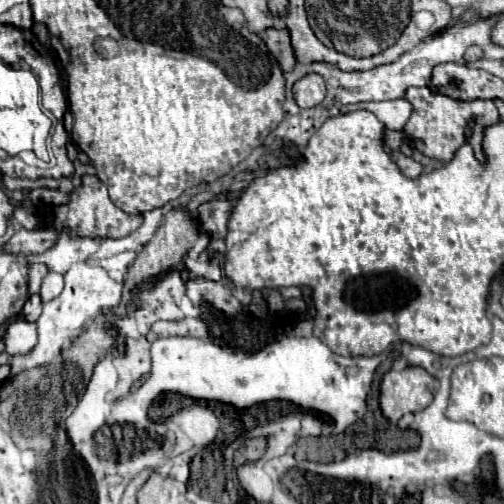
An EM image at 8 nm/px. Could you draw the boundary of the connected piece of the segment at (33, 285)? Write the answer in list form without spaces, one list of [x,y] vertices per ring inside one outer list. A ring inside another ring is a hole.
[[[30,264],[30,270],[28,270],[28,288],[30,288],[30,294],[36,294],[40,290],[40,284],[42,284],[42,278],[46,276],[48,268],[44,264]]]

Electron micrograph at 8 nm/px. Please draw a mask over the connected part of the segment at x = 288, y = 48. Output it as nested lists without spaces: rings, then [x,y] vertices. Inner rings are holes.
[[[266,28],[260,38],[266,42],[268,50],[276,56],[276,60],[280,62],[282,70],[284,72],[292,72],[292,68],[296,66],[296,54],[294,54],[294,48],[292,48],[292,42],[290,42],[290,32],[284,28],[284,30],[276,30],[276,28]]]

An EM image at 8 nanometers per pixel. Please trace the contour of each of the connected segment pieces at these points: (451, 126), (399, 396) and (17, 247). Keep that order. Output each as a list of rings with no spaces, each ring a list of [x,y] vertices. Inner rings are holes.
[[[428,86],[424,88],[408,88],[406,98],[412,102],[414,112],[410,116],[410,120],[404,126],[404,134],[410,140],[410,144],[414,148],[418,148],[422,154],[440,160],[440,162],[450,162],[454,158],[454,152],[464,144],[464,130],[466,130],[466,122],[470,118],[476,120],[476,126],[472,130],[472,138],[470,144],[474,150],[474,154],[480,162],[484,161],[484,152],[482,150],[482,140],[484,135],[484,126],[488,127],[496,124],[500,120],[500,114],[494,106],[492,100],[474,100],[474,102],[458,102],[452,100],[448,96],[440,96],[440,94],[432,94]]]
[[[418,366],[390,370],[380,384],[380,408],[390,422],[398,422],[406,412],[424,410],[432,402],[434,378]]]
[[[42,226],[38,230],[22,228],[12,236],[12,240],[4,246],[4,252],[12,254],[42,254],[58,242],[60,234],[52,226]]]

